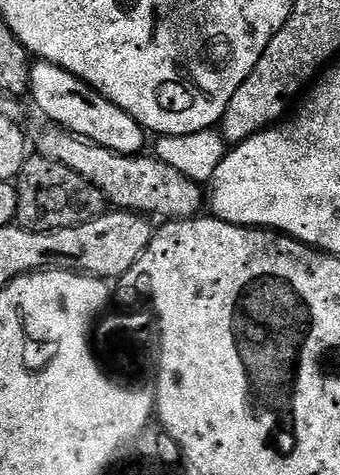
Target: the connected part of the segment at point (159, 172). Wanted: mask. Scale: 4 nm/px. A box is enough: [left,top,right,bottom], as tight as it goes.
[37,128,203,220]

